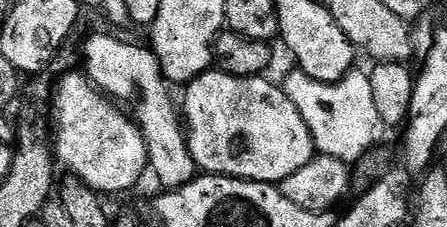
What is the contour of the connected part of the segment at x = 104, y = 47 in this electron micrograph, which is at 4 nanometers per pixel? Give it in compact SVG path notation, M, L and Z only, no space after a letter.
M96 34L84 46L82 66L86 77L102 94L108 95L140 127L148 149L148 165L156 173L165 191L171 192L190 184L198 176L194 156L188 151L185 127L178 117L178 106L168 95L170 89L151 49L119 42L108 34Z

